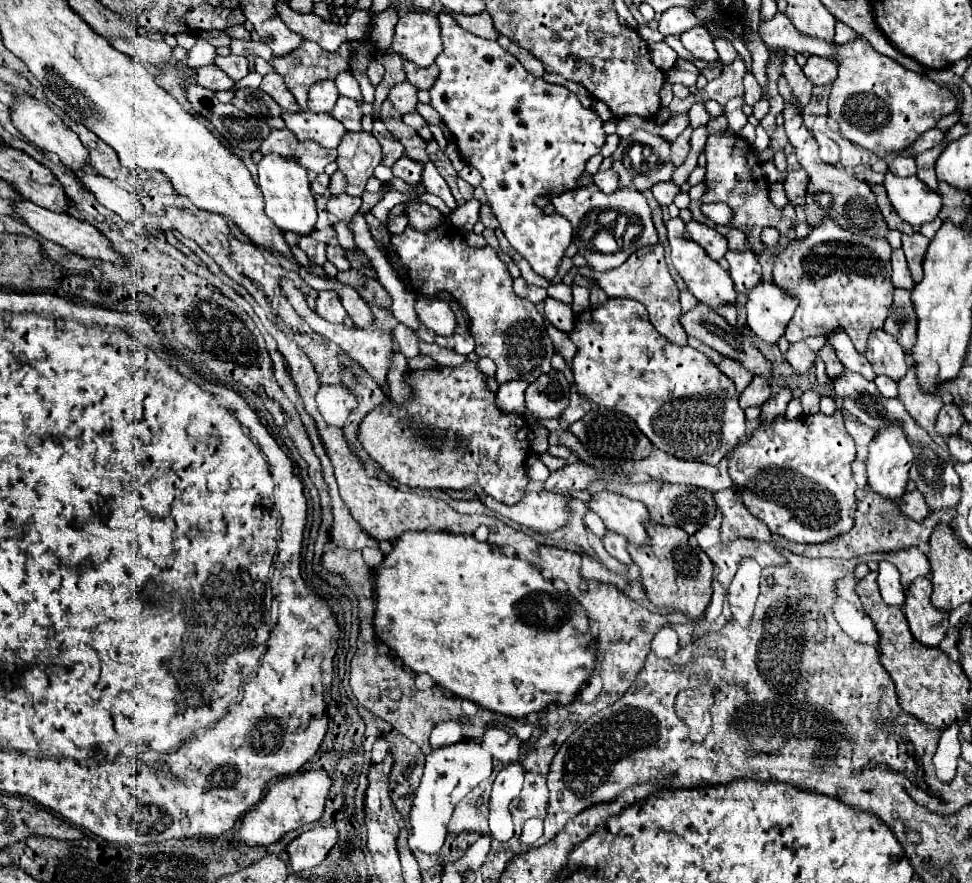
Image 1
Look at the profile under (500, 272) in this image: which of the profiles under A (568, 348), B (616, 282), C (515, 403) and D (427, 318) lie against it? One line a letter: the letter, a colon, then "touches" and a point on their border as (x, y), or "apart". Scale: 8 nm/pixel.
A: touches (549, 338)
B: apart
C: touches (513, 380)
D: touches (425, 294)

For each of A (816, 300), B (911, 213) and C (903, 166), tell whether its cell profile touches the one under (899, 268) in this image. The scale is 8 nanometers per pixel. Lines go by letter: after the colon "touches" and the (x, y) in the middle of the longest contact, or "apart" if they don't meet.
A: touches (891, 271)
B: apart
C: apart

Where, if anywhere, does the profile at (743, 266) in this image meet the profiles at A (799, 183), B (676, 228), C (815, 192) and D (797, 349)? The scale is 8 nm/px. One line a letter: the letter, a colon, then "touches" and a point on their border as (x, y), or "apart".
A: apart
B: touches (732, 282)
C: apart
D: apart

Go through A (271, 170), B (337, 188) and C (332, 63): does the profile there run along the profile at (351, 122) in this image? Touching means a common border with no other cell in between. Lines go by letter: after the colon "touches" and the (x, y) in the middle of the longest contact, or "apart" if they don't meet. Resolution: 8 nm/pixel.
A: apart
B: apart
C: apart

